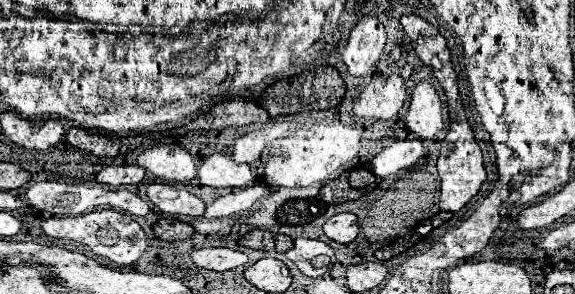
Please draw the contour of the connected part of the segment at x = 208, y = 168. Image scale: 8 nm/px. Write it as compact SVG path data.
M215 153L197 171L199 183L209 187L247 187L253 183L249 165L235 163L229 155Z

